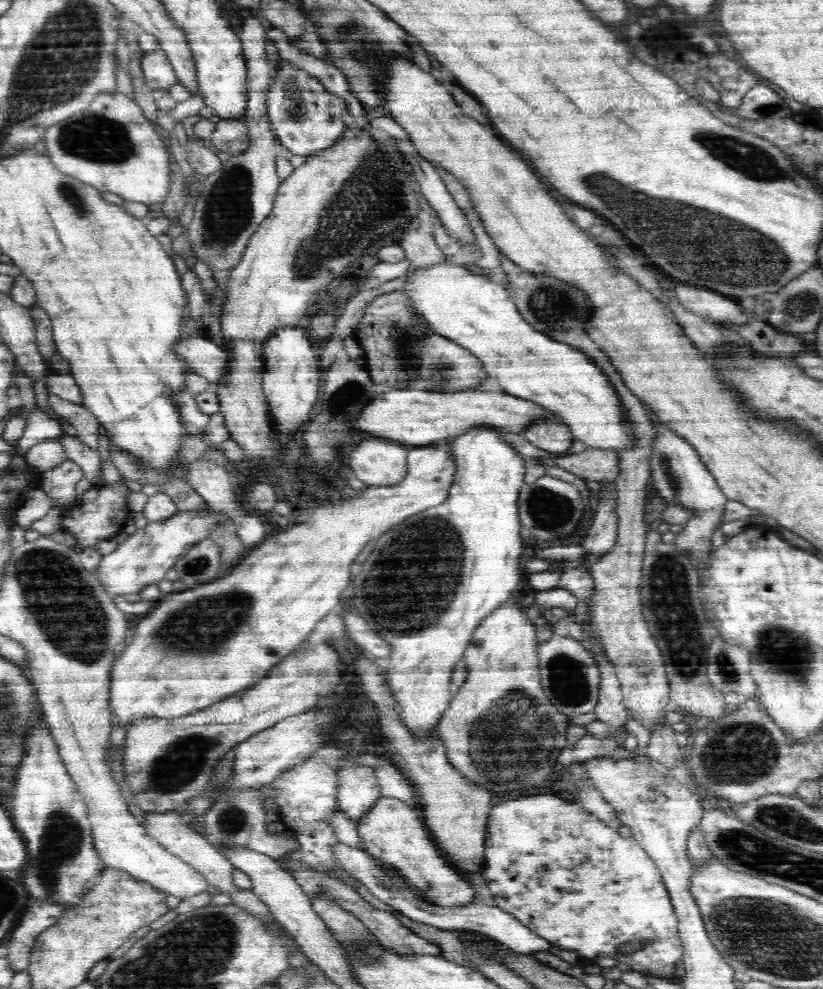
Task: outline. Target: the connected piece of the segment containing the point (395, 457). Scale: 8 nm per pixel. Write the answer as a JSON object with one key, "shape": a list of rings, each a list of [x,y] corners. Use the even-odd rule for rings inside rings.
{"shape":[[[362,440],[350,449],[346,464],[366,485],[393,487],[407,475],[410,448],[382,440]]]}

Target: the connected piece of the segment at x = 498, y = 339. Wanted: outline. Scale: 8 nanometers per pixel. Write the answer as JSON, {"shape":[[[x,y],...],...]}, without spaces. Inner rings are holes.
{"shape":[[[435,264],[434,268],[418,272],[410,278],[406,296],[411,299],[415,310],[422,314],[422,321],[430,325],[437,334],[450,336],[450,341],[458,342],[458,345],[483,362],[482,366],[495,388],[518,398],[530,399],[554,412],[554,415],[558,415],[558,420],[568,426],[575,440],[584,442],[589,448],[614,451],[626,450],[636,444],[634,431],[630,427],[632,421],[626,419],[627,413],[606,373],[588,355],[531,328],[517,310],[510,294],[488,276],[470,274],[464,266]]]}

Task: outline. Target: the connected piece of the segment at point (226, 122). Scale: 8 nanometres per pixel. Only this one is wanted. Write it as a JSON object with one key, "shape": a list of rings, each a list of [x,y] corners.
{"shape":[[[221,119],[214,124],[216,130],[212,134],[214,149],[222,157],[238,156],[248,150],[248,125],[238,119]]]}

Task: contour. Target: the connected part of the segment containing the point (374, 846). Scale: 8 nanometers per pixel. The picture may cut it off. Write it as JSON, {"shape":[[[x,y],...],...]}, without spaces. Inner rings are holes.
{"shape":[[[383,795],[375,800],[370,809],[356,824],[362,850],[376,863],[385,863],[385,866],[400,870],[404,882],[414,887],[414,892],[418,891],[418,896],[427,903],[450,907],[474,902],[477,897],[475,889],[438,853],[437,846],[430,842],[430,831],[426,830],[425,822],[415,807],[410,807],[401,799]]]}

